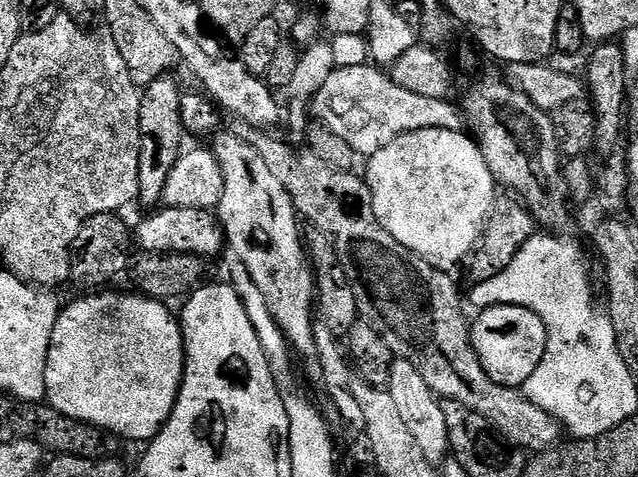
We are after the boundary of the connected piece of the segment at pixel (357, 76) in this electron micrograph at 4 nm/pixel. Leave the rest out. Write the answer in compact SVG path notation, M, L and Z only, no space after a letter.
M368 63L359 66L347 66L346 68L334 68L331 78L313 95L311 112L320 123L326 124L351 150L357 152L358 157L368 158L374 156L383 146L387 146L396 136L402 136L415 130L451 130L460 132L466 127L465 117L458 105L452 99L440 100L439 98L427 98L424 94L415 94L411 90L403 90L393 81L392 75L385 76L380 67L370 66Z

